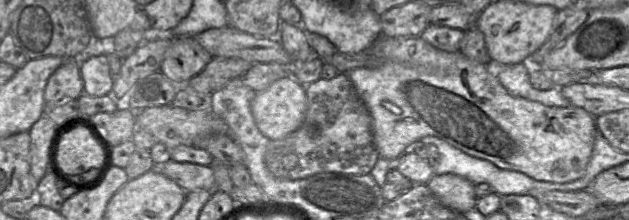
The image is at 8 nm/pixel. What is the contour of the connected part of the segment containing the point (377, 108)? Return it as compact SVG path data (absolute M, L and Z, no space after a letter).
M380 35L369 50L381 63L375 68L355 68L347 76L366 106L380 157L398 160L407 147L425 136L435 136L469 156L487 160L498 168L521 172L537 181L568 183L582 178L590 162L597 128L596 117L583 108L549 107L511 95L490 65L466 58L459 50L439 50L420 36Z

